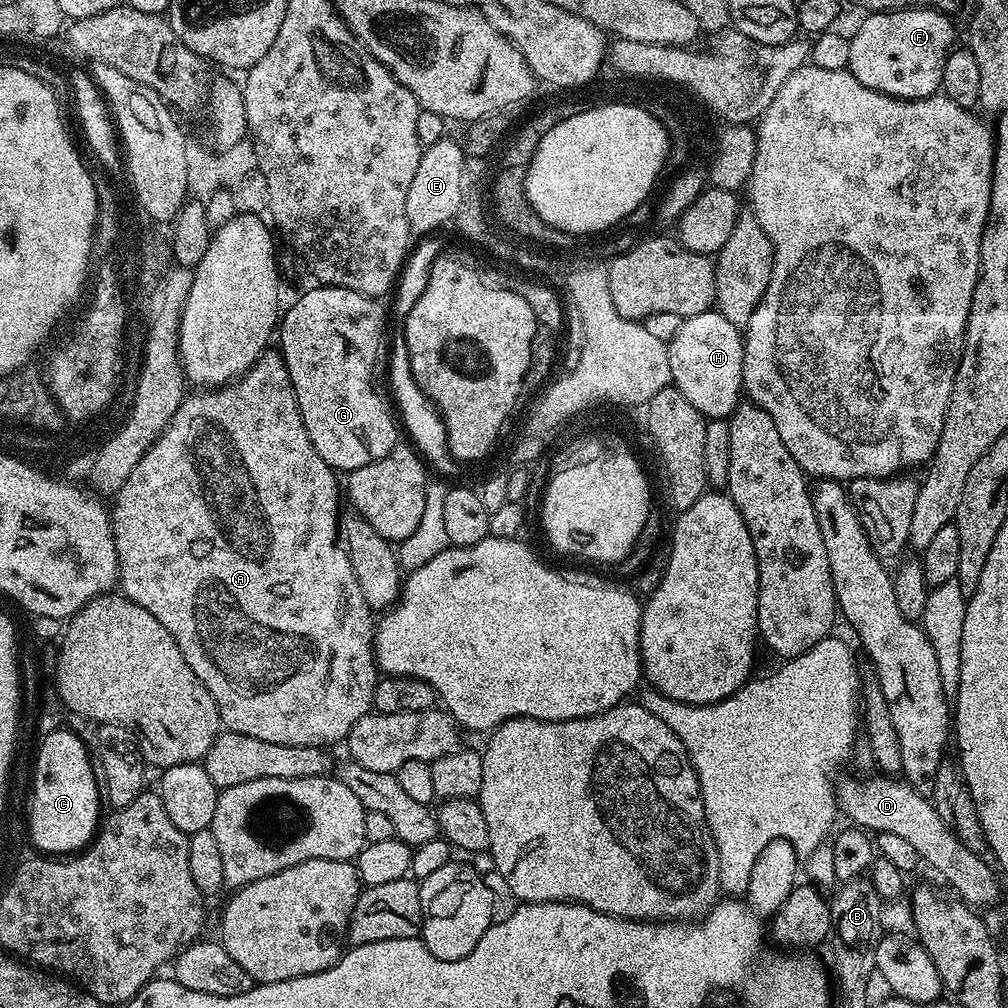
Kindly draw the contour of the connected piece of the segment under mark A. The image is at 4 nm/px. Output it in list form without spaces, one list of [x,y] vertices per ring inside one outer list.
[[[266,350],[263,352],[254,362],[254,366],[250,366],[250,370],[245,372],[239,380],[233,380],[231,384],[225,384],[211,390],[200,390],[195,394],[197,396],[192,396],[192,394],[185,395],[172,421],[169,422],[160,437],[149,446],[144,457],[134,466],[134,470],[131,470],[130,476],[126,478],[126,482],[122,483],[121,488],[115,492],[114,499],[111,501],[112,533],[114,534],[114,546],[116,547],[118,570],[120,571],[118,577],[119,591],[127,596],[128,599],[133,600],[138,606],[150,610],[150,614],[154,614],[154,618],[158,618],[158,622],[162,622],[162,626],[166,626],[166,630],[170,630],[170,634],[174,638],[174,642],[178,642],[178,650],[182,650],[190,670],[194,670],[194,674],[198,674],[202,686],[206,686],[206,690],[210,690],[210,694],[220,711],[221,725],[227,731],[237,732],[238,734],[250,734],[250,738],[262,738],[262,742],[278,742],[282,746],[314,746],[315,748],[324,748],[329,746],[328,744],[338,743],[339,740],[341,743],[347,737],[348,731],[354,726],[354,722],[358,722],[358,718],[367,716],[369,712],[373,711],[372,699],[376,689],[378,669],[376,666],[376,653],[374,651],[374,610],[368,605],[366,598],[362,598],[362,586],[358,586],[358,578],[354,578],[354,570],[350,566],[350,558],[341,537],[338,535],[338,525],[342,519],[342,511],[340,512],[342,488],[341,485],[340,488],[336,485],[337,473],[329,464],[322,462],[322,458],[318,458],[318,450],[314,450],[314,442],[310,442],[310,434],[306,434],[306,426],[302,422],[302,414],[298,410],[298,398],[292,389],[288,367],[279,351]]]

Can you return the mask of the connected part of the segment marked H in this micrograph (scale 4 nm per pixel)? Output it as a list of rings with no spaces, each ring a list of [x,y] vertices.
[[[717,310],[694,314],[685,319],[682,330],[669,340],[668,357],[672,384],[686,394],[690,406],[708,420],[731,417],[742,400],[745,337],[741,329]]]

